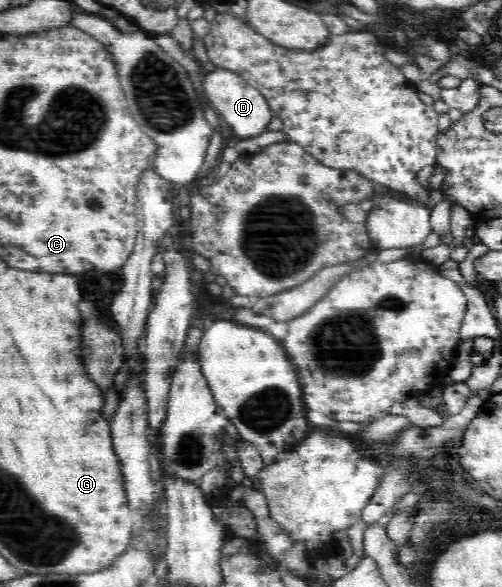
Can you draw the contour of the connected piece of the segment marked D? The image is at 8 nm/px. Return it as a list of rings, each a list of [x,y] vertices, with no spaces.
[[[214,70],[206,73],[203,82],[204,95],[210,101],[212,107],[218,111],[218,115],[232,127],[235,137],[248,139],[264,133],[270,125],[272,110],[268,100],[260,91],[247,85],[236,73],[230,70]]]

